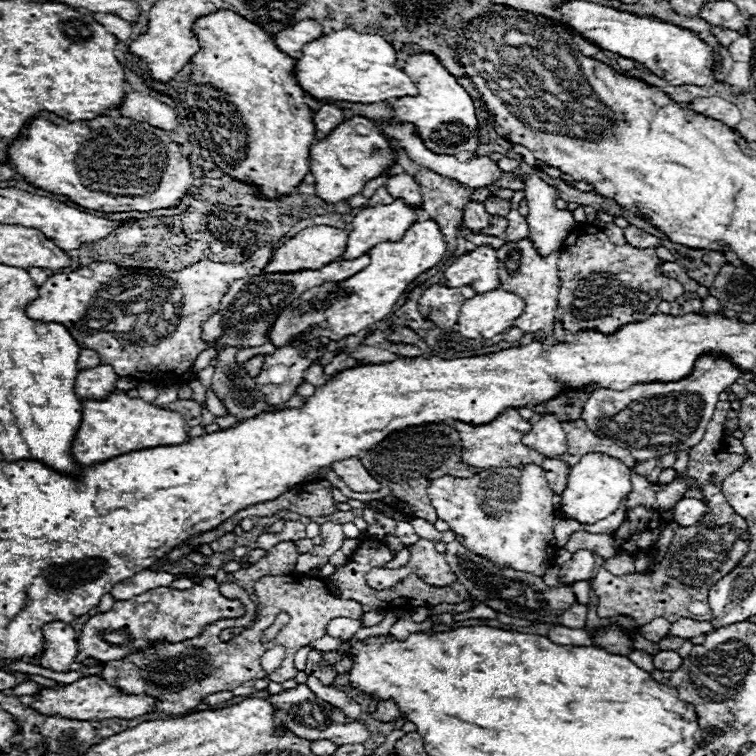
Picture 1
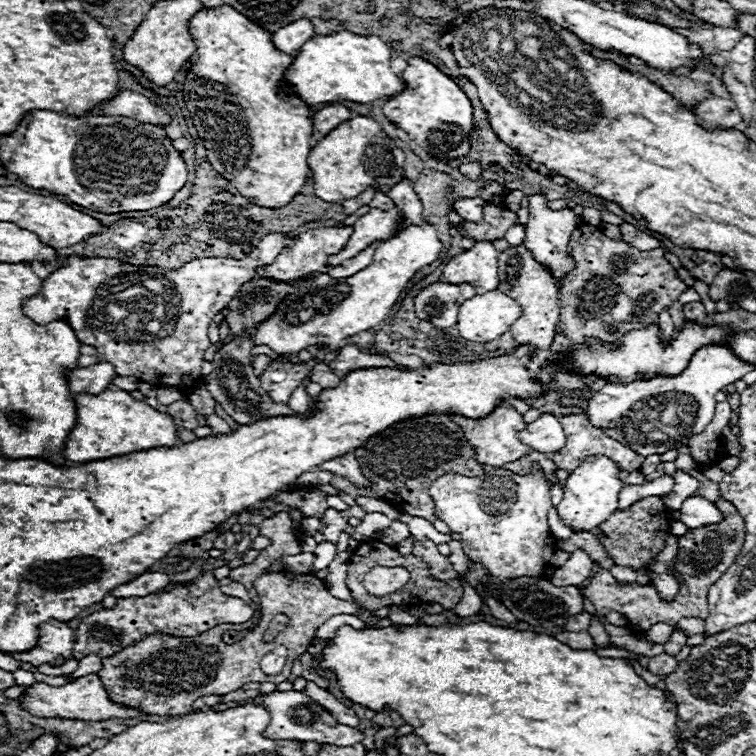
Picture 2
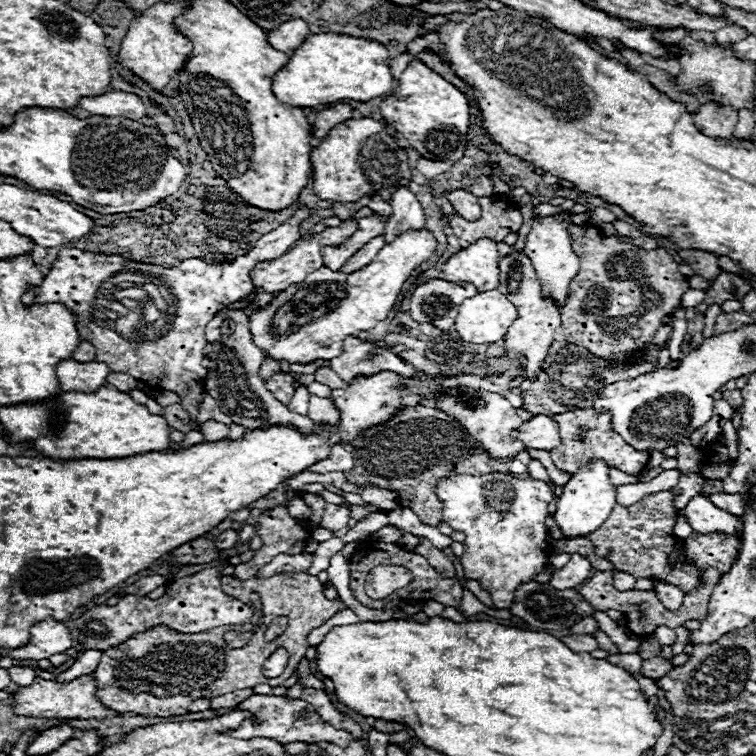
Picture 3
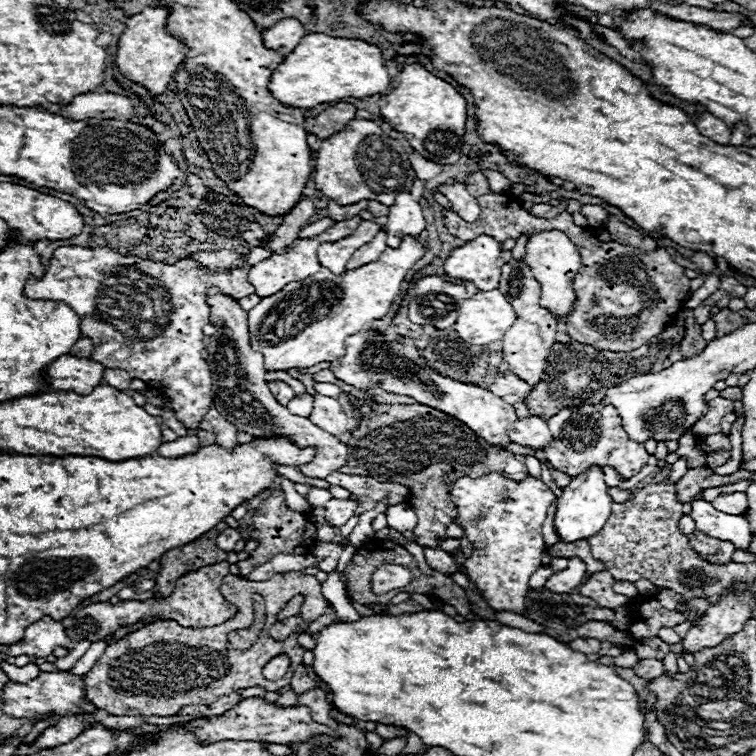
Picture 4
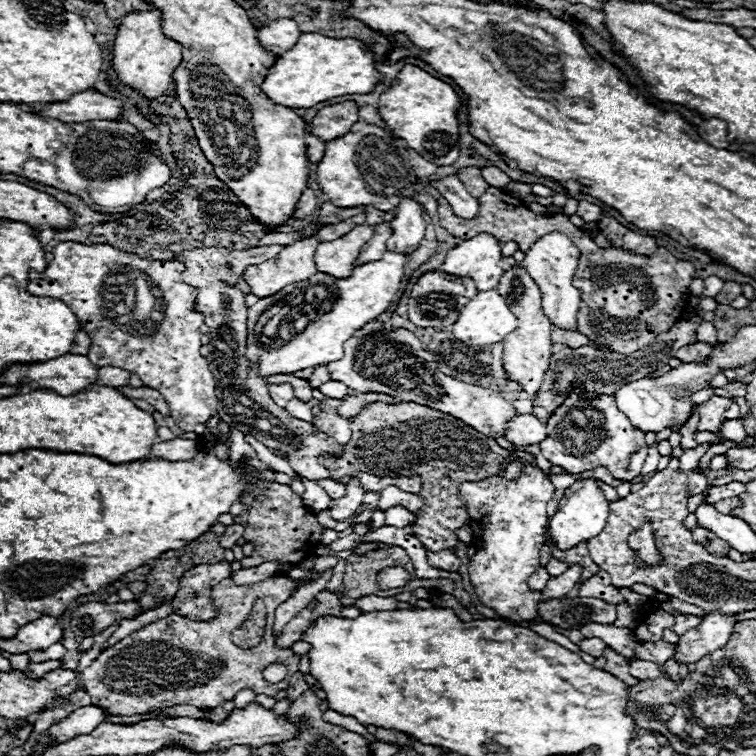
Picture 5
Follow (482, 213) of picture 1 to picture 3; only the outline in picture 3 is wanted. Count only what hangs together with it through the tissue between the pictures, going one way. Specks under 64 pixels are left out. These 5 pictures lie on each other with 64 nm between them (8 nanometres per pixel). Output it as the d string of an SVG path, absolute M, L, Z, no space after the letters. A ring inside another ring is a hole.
M450 190L450 192L444 192L444 194L452 202L458 216L462 216L470 222L476 222L480 218L480 204L478 204L476 196L472 196L466 190Z

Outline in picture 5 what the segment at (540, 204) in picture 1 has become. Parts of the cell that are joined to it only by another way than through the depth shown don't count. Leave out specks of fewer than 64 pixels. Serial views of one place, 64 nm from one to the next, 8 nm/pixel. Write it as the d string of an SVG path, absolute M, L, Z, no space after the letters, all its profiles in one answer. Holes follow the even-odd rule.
M552 232L542 236L530 250L526 252L526 258L522 260L522 268L538 282L540 294L542 294L542 310L546 310L550 322L554 322L556 328L568 330L568 332L578 332L578 304L580 304L580 292L572 286L574 272L578 268L578 258L580 252L578 248L570 242L568 236Z

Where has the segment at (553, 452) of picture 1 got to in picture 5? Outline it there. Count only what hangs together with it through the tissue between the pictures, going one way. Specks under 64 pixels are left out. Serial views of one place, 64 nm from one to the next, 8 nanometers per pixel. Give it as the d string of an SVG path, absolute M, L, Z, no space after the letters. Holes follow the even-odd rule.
M516 414L506 422L504 438L514 446L538 444L546 438L546 426L534 414Z

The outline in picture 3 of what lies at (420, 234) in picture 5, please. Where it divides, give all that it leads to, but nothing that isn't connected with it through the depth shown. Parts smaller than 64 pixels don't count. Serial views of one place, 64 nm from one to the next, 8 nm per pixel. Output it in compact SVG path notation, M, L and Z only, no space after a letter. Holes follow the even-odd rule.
M400 186L394 192L390 204L392 204L392 214L388 216L386 222L386 234L384 234L386 242L394 242L394 238L406 230L424 228L422 206L406 186Z

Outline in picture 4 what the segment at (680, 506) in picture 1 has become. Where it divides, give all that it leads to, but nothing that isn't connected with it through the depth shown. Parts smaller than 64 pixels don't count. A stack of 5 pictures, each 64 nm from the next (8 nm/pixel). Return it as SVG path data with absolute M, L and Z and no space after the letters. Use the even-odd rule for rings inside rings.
M696 500L692 504L690 516L696 522L696 530L702 530L702 532L706 532L708 536L714 536L714 538L734 542L734 546L738 546L738 550L750 548L752 532L750 532L748 520L744 516L718 512L706 500Z

